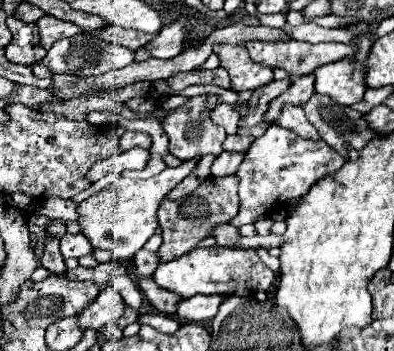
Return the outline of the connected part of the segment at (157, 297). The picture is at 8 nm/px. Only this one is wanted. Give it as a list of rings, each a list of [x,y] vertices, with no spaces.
[[[136,274],[136,280],[138,280],[140,290],[148,296],[150,304],[152,304],[156,310],[160,310],[162,314],[168,314],[168,316],[172,316],[172,314],[176,312],[176,304],[180,302],[180,296],[178,296],[178,294],[168,292],[168,290],[164,290],[164,288],[156,286],[156,282],[154,282],[152,278],[138,276],[138,274]]]

